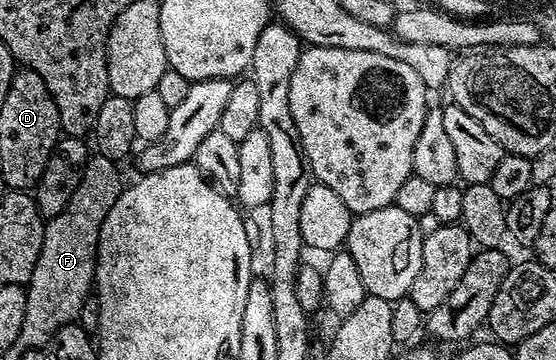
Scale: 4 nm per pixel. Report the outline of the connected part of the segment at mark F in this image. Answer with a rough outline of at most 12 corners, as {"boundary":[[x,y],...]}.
{"boundary":[[90,157],[48,221],[29,318],[72,323],[95,286],[98,234],[123,189]]}

